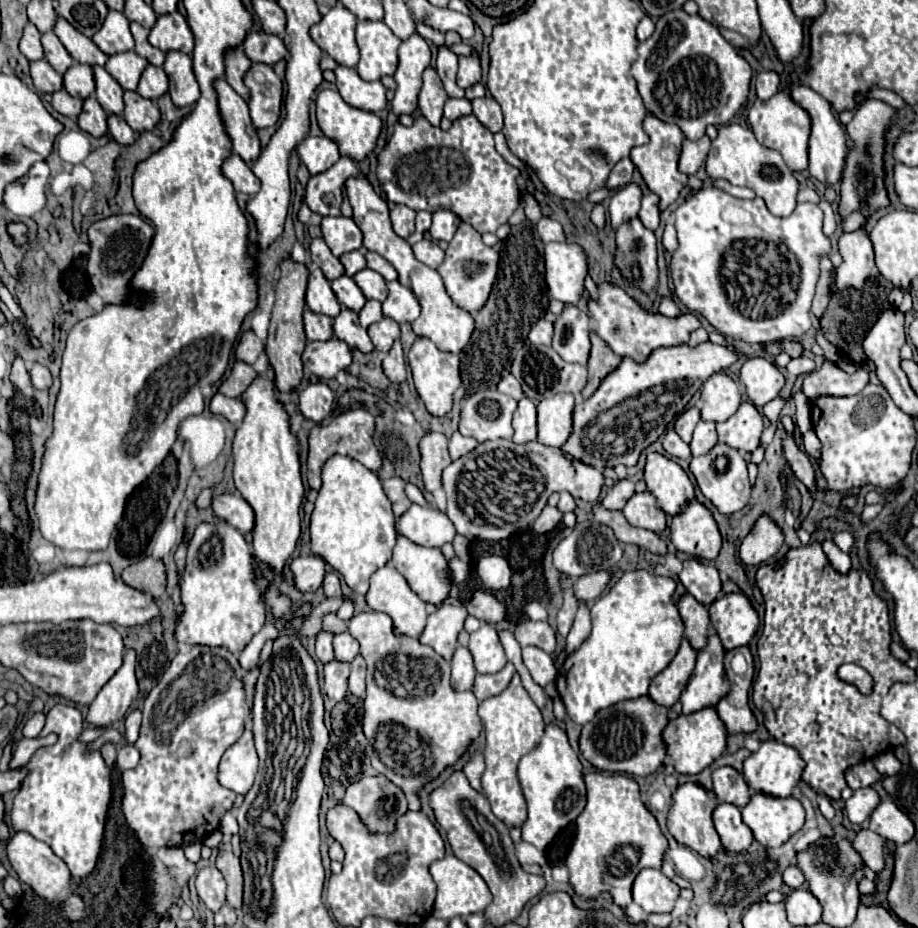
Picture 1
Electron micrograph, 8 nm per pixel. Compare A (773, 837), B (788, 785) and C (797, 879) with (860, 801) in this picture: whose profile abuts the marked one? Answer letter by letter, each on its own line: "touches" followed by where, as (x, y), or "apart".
A: apart
B: apart
C: apart

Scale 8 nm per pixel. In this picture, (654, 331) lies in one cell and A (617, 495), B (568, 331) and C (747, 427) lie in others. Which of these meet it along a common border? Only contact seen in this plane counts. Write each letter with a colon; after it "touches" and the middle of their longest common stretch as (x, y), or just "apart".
A: apart
B: touches (589, 317)
C: apart

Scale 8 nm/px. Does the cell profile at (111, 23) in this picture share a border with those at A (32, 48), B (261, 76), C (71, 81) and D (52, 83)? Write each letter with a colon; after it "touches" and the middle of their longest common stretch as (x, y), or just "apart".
A: apart
B: apart
C: apart
D: apart

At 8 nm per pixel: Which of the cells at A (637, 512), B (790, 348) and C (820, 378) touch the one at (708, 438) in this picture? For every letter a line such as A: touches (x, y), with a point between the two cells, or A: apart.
A: apart
B: apart
C: apart

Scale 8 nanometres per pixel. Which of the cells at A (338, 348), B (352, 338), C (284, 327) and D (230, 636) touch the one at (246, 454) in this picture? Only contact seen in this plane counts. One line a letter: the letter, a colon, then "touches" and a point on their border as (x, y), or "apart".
A: apart
B: apart
C: touches (274, 377)
D: touches (258, 561)

